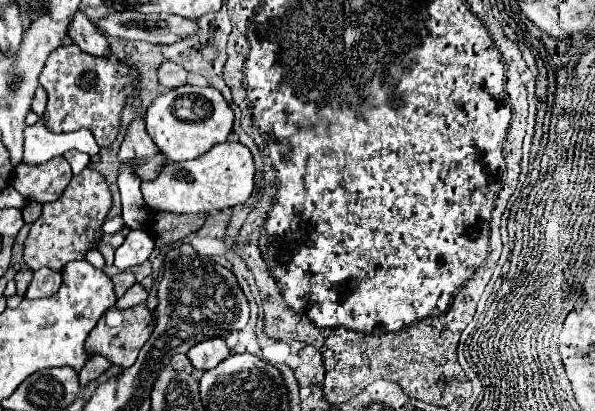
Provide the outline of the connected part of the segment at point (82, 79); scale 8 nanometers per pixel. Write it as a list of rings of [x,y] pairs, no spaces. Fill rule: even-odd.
[[[59,46],[45,62],[39,74],[39,84],[45,88],[49,102],[43,120],[51,132],[69,132],[87,128],[101,148],[109,148],[119,134],[121,112],[129,96],[137,96],[143,86],[139,82],[141,74],[111,56],[93,56],[79,46]]]

